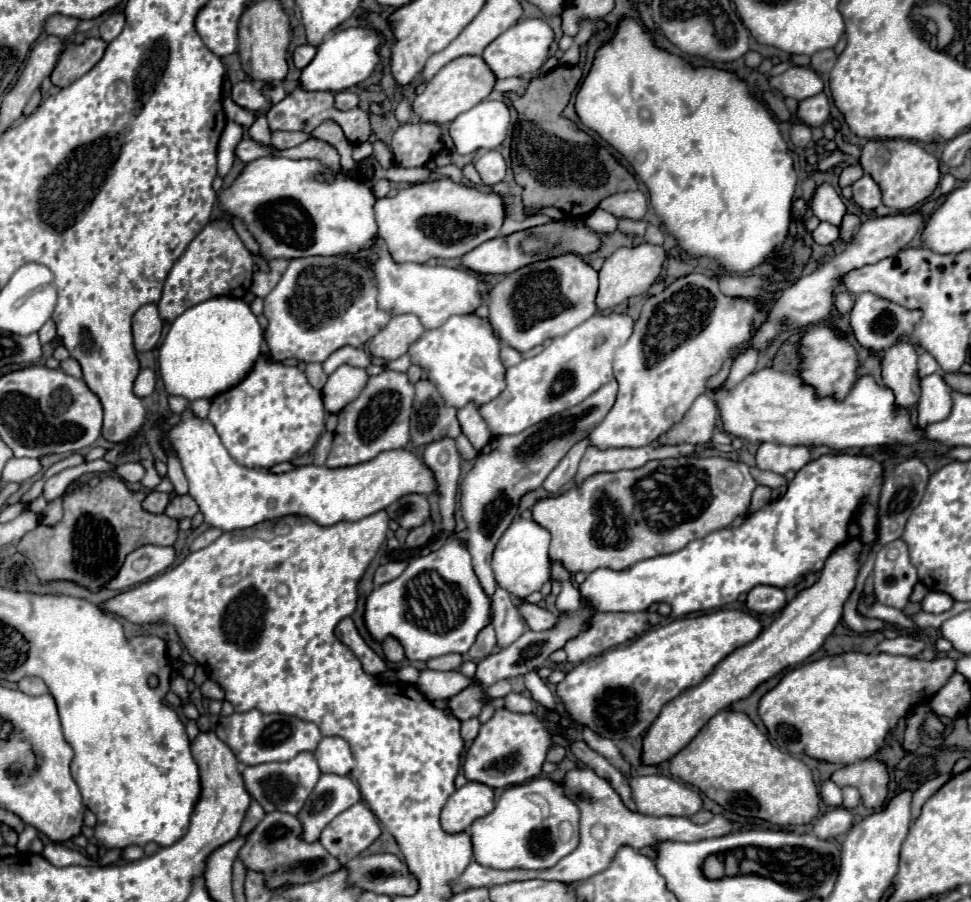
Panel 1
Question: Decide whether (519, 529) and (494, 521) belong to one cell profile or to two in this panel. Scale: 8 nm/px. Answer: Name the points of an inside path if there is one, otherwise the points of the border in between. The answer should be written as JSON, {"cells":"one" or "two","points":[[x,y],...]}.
{"cells":"two","points":[[497,585],[494,571],[491,567],[492,554],[502,534],[519,517]]}

